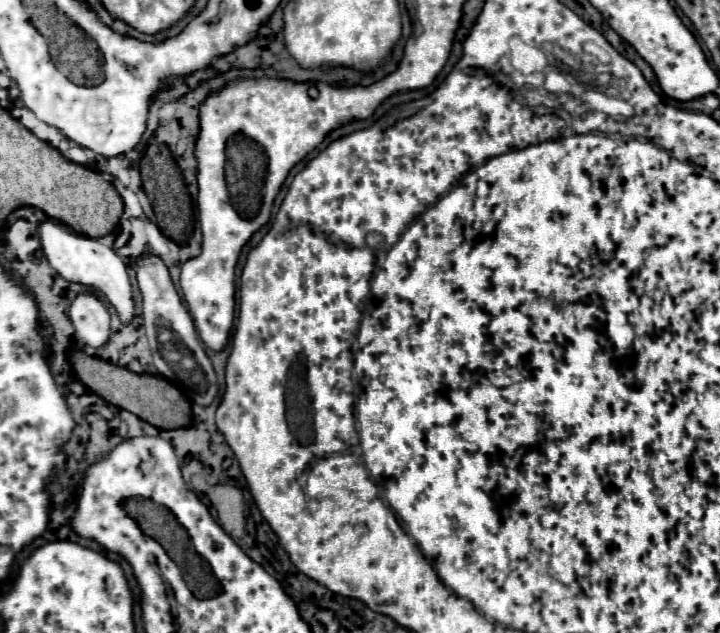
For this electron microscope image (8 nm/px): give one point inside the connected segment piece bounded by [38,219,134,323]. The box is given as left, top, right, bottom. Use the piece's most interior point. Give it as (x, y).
(78, 258)

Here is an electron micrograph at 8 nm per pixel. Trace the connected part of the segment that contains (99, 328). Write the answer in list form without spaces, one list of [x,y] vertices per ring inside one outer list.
[[[78,293],[72,301],[72,307],[74,307],[74,311],[70,311],[70,319],[76,327],[76,333],[78,333],[78,339],[82,341],[82,345],[102,347],[108,341],[108,335],[111,333],[111,318],[106,303],[94,293]]]

